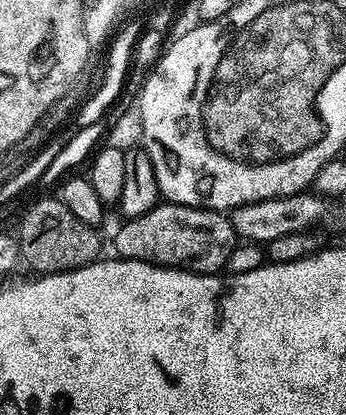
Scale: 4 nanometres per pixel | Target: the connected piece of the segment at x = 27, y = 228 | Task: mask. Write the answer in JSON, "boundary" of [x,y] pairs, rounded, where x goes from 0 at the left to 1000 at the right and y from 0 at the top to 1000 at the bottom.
{"boundary":[[[156,472],[136,475],[127,484],[113,484],[66,523],[66,535],[55,542],[49,578],[55,605],[69,631],[78,629],[113,663],[168,658],[191,663],[217,648],[231,648],[249,639],[289,627],[286,571],[266,545],[234,537],[199,499],[188,499]]]}

